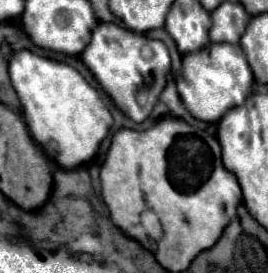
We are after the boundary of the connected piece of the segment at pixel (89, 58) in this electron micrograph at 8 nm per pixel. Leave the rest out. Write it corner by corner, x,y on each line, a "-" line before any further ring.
105,22
97,24
81,58
103,90
113,98
117,108
121,108
133,122
143,122
151,114
171,68
167,46
161,40
151,40
117,24

